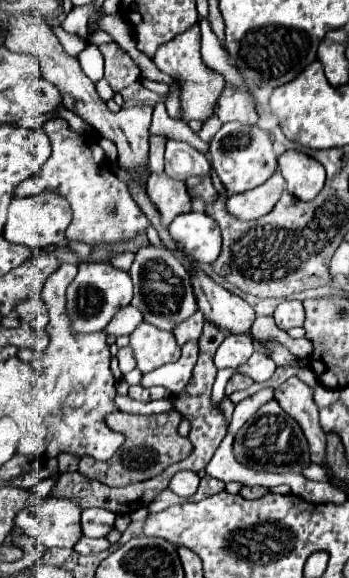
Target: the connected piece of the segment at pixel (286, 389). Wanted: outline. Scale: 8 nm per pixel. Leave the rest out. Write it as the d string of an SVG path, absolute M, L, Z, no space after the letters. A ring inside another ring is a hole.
M290 377L286 383L282 383L274 391L274 399L302 427L302 431L304 431L304 435L306 435L306 439L310 443L312 463L324 465L326 435L324 435L324 431L320 431L318 407L314 403L314 389L308 387L298 377Z

